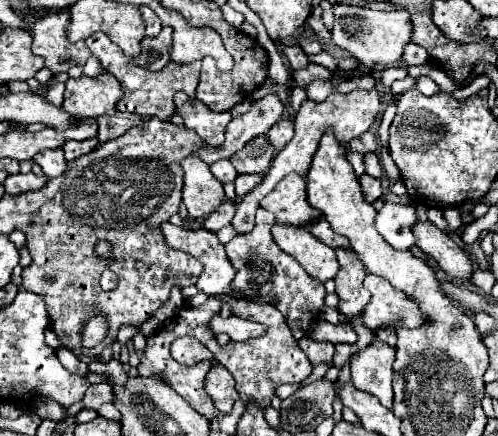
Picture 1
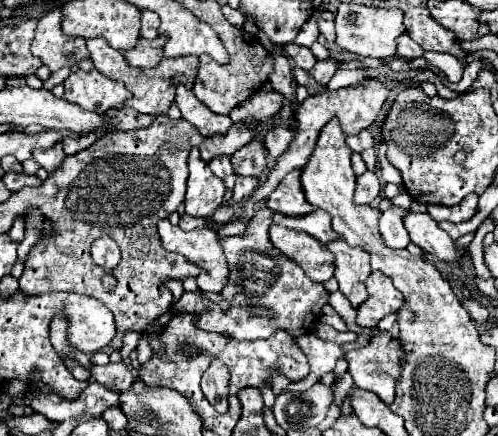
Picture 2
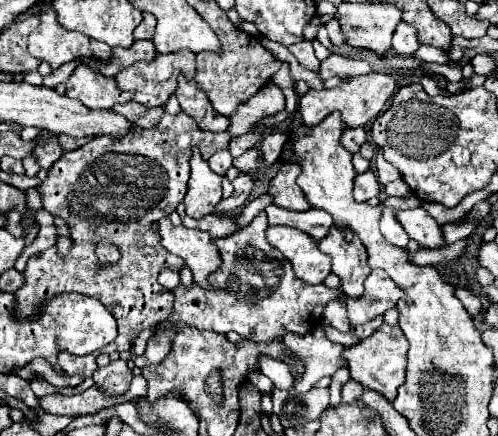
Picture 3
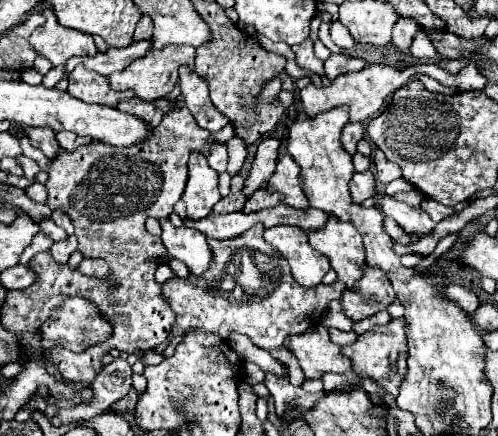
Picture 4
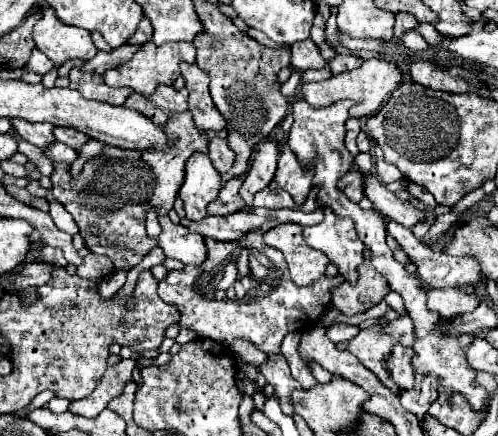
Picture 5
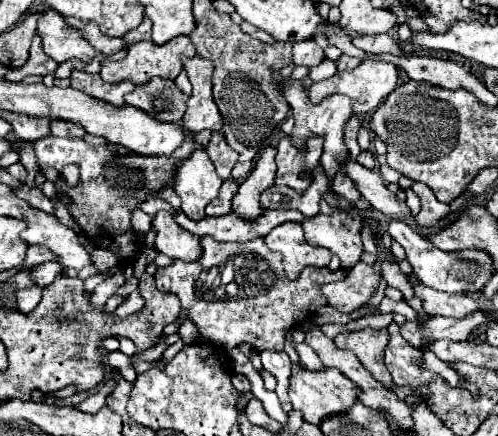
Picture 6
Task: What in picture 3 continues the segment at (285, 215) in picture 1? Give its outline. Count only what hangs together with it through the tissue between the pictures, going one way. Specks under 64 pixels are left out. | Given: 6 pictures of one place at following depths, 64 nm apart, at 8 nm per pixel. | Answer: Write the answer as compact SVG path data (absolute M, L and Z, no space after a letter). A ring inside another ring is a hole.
M282 162L276 176L270 180L268 194L274 196L274 204L288 210L308 210L310 204L296 184L300 166L296 162Z

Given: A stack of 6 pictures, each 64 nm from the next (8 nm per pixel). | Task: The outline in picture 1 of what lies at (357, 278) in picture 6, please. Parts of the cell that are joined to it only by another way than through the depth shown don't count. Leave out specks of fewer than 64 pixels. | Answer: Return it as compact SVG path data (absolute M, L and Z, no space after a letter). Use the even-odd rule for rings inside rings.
M368 274L368 290L372 292L372 298L362 312L362 322L366 328L378 330L386 324L398 326L398 320L402 320L406 328L416 328L424 322L416 302L396 290L386 278Z

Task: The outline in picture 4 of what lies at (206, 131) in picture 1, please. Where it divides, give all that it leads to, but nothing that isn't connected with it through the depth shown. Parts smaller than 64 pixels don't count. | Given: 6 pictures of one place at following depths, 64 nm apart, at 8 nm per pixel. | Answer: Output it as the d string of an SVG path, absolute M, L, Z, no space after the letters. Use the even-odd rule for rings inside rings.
M180 66L180 86L182 86L184 100L186 100L186 108L192 112L192 116L196 118L200 128L218 132L220 128L224 128L230 122L224 114L220 114L214 108L214 104L208 96L208 84L204 82L204 78L200 78L188 66Z

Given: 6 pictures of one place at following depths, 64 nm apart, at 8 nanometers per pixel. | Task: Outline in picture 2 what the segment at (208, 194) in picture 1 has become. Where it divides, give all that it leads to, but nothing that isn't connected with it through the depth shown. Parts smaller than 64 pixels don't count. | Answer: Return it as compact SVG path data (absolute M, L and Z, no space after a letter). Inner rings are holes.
M198 148L190 150L188 168L190 168L190 176L188 176L188 190L184 200L186 214L210 218L214 210L224 202L222 198L226 186L218 176L210 172L208 164L200 158Z

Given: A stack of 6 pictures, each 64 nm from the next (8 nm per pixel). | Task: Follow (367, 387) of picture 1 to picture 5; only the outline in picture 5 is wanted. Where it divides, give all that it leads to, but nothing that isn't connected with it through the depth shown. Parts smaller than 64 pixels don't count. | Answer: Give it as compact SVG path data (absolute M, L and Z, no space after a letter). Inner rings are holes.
M408 316L398 318L386 326L364 328L352 340L338 342L336 348L352 352L370 372L374 372L378 376L378 380L386 388L390 388L392 392L400 392L400 388L394 384L394 380L386 368L388 352L392 352L392 346L396 342L402 342L404 346L414 344L414 324Z

